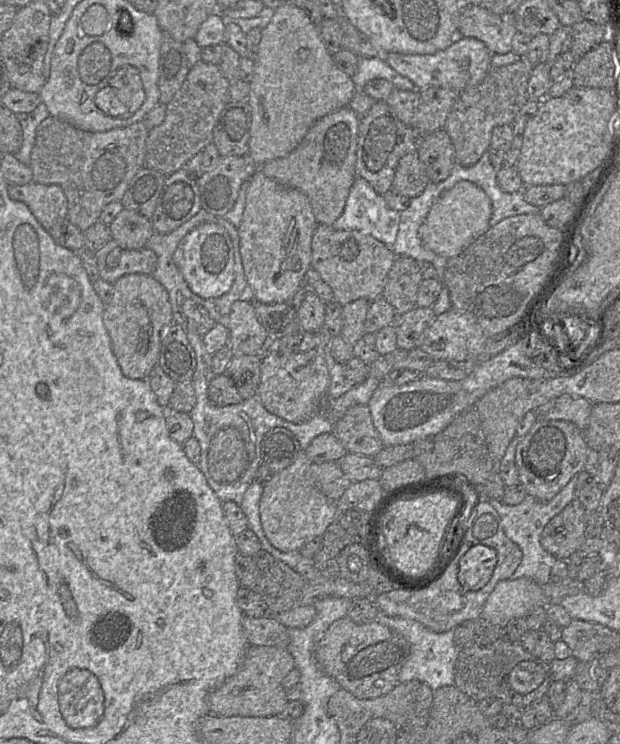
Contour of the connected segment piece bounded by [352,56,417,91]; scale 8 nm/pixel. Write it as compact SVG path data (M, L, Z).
M376 56L373 58L359 57L357 72L352 76L357 90L363 89L373 79L385 79L399 90L417 90L412 81L396 72L386 62L384 56Z

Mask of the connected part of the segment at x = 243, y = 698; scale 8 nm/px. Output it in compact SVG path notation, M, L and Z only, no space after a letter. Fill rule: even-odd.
M248 645L243 663L237 673L209 694L207 699L209 712L221 717L278 715L288 703L282 680L294 668L294 659L287 648Z

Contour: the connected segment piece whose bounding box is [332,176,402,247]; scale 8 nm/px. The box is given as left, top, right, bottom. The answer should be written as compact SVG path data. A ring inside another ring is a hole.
M356 176L344 210L333 223L336 230L356 230L392 247L399 229L400 212L389 208L363 178Z

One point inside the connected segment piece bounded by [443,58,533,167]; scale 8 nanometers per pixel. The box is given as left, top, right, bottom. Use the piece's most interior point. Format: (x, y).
(496, 100)

